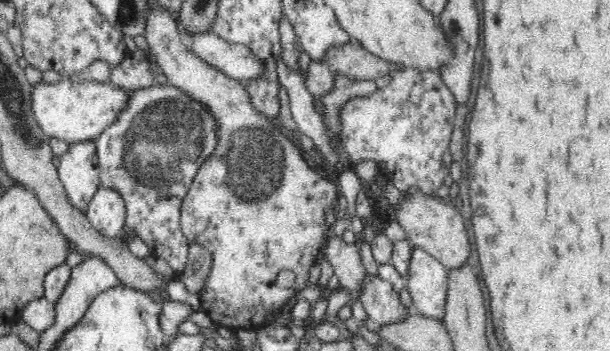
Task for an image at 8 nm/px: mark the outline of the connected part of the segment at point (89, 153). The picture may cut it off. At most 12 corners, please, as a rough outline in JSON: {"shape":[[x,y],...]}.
{"shape":[[96,141],[69,145],[57,173],[84,214],[101,184]]}

